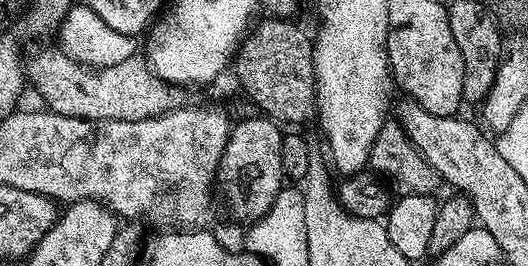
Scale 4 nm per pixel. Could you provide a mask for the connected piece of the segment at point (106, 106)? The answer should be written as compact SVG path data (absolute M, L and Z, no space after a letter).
M62 47L43 48L25 60L25 80L35 87L48 109L59 115L79 119L124 119L137 122L163 116L188 103L187 96L178 84L167 84L151 69L142 55L136 54L108 68L88 68L70 60Z

